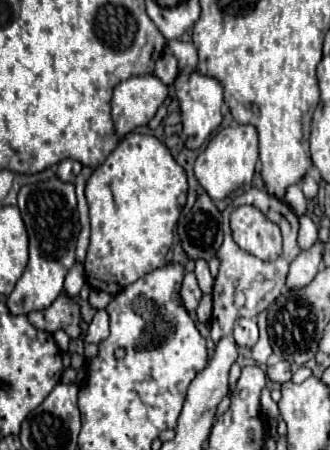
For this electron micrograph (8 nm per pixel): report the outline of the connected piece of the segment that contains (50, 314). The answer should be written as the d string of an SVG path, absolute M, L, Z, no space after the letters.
M61 294L49 308L29 312L27 318L33 326L37 326L37 330L45 330L45 332L65 330L71 338L81 336L79 306L65 294Z

